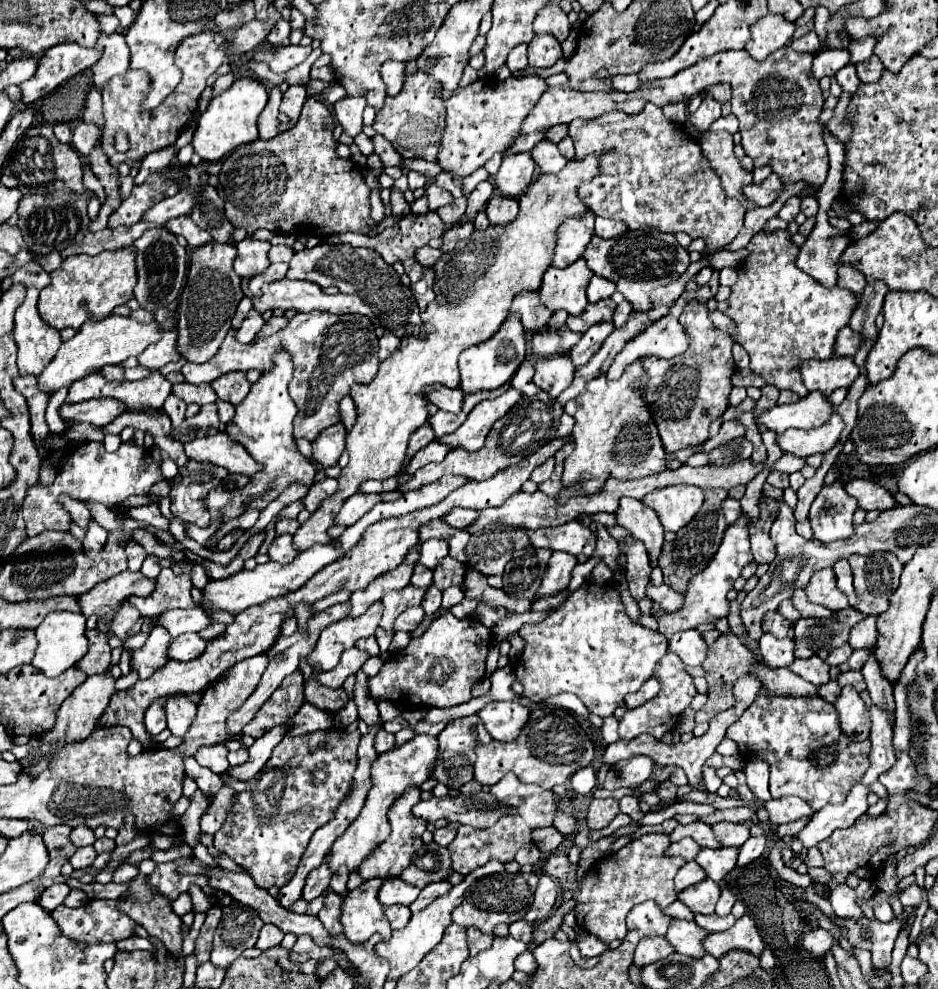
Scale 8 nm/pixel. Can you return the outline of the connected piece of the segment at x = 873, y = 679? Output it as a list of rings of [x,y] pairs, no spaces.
[[[870,655],[868,663],[862,669],[862,675],[868,683],[868,693],[872,697],[872,703],[876,707],[890,707],[890,713],[894,713],[894,697],[892,697],[892,687],[890,683],[886,683],[886,679],[880,673],[880,667],[874,659],[874,655]]]

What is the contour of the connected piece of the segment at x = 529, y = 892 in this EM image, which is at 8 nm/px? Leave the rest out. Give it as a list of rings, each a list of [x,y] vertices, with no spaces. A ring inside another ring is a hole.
[[[494,873],[494,875],[486,875],[482,879],[476,879],[468,887],[462,903],[452,911],[452,921],[462,927],[474,925],[482,933],[492,933],[492,929],[498,923],[514,923],[526,915],[526,907],[534,899],[536,885],[538,885],[536,873],[516,873],[516,875]],[[492,907],[508,907],[508,909],[492,909]]]

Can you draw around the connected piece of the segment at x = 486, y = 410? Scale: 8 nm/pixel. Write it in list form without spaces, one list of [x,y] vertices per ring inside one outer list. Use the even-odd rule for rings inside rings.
[[[508,389],[502,393],[498,399],[492,401],[482,401],[478,403],[466,417],[466,421],[454,431],[448,433],[440,439],[440,443],[452,447],[452,449],[466,449],[466,451],[478,451],[480,445],[484,443],[488,431],[492,429],[494,421],[500,419],[510,411],[512,405],[516,405],[522,399],[522,393],[516,389]]]

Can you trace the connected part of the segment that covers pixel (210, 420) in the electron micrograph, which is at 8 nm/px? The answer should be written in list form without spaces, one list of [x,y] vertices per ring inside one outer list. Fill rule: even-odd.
[[[210,403],[210,405],[200,407],[200,411],[194,417],[186,417],[180,427],[172,427],[170,439],[188,443],[190,439],[218,433],[218,425],[220,425],[220,421],[218,421],[218,413],[216,413],[216,405]]]

